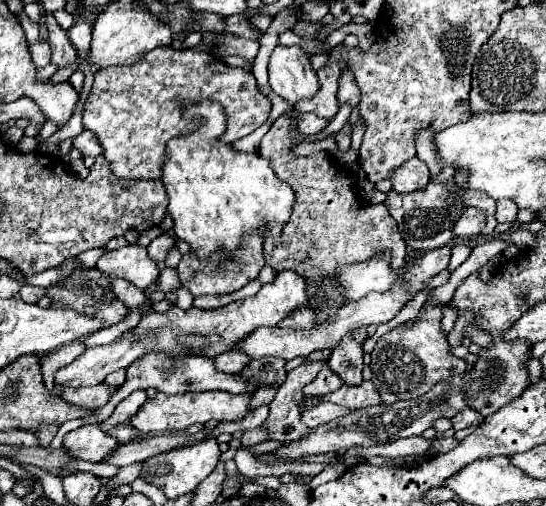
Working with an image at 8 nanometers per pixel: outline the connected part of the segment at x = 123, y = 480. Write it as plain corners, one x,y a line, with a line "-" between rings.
137,462
137,464
129,464
129,466
121,468
119,474
109,482
109,490
117,488
119,484
129,484
129,482
133,482
143,468
145,468
145,462

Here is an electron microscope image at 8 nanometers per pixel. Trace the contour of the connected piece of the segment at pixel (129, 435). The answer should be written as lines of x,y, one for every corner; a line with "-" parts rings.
125,420
123,424
111,426
111,428
109,428
109,434
113,434
121,444
133,442
135,438
141,438
141,436
143,436
143,432
135,430
135,426
131,426
131,422
129,422
129,420

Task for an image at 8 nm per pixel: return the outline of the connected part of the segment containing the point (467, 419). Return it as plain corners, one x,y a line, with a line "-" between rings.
467,408
467,410
459,412
455,418
451,418
451,422
453,422
453,428
455,428
455,430
469,428
469,426
473,426
473,424
481,422
481,420
483,420
483,416
481,416
477,410
471,410
471,408

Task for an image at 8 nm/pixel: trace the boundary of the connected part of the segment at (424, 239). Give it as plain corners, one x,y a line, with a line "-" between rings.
455,176
447,182
429,182
423,190
417,190
415,194
395,194
391,190
387,194
387,200
383,202
393,216
393,220
399,224
399,232
403,234
403,240
413,250
433,250
439,246
445,246
453,238
453,224
455,218
467,208
463,204
467,186
455,184

